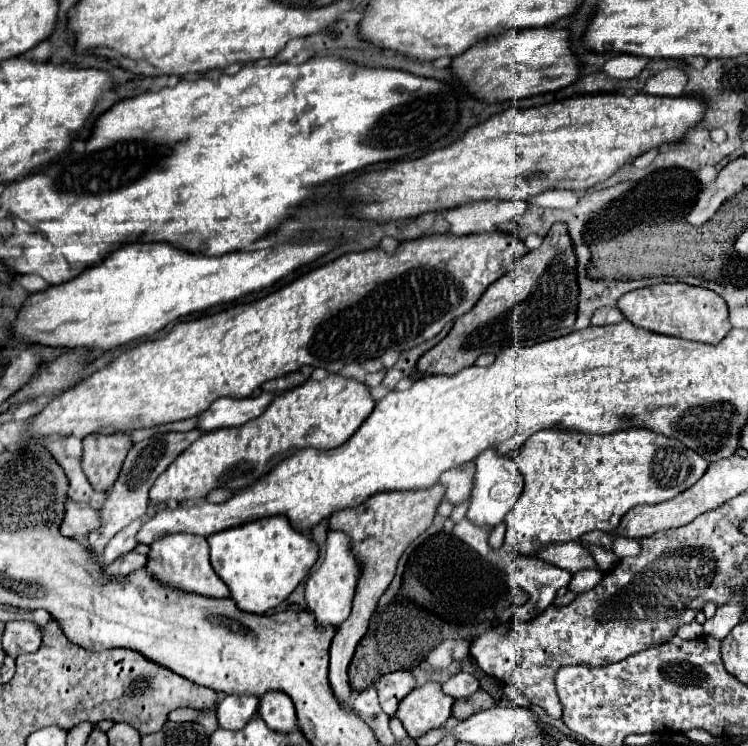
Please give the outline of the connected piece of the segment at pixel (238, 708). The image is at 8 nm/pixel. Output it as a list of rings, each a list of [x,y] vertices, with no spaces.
[[[226,695],[218,703],[218,723],[222,729],[242,729],[252,715],[258,713],[258,699],[254,695]]]

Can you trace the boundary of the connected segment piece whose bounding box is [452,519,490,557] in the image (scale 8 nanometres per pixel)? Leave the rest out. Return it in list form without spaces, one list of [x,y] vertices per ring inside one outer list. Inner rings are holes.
[[[462,519],[460,523],[456,523],[454,531],[452,531],[462,543],[466,543],[468,547],[472,547],[478,555],[486,557],[490,553],[490,545],[488,545],[488,535],[490,531],[488,529],[482,529],[482,527],[476,527],[472,525],[468,519]]]

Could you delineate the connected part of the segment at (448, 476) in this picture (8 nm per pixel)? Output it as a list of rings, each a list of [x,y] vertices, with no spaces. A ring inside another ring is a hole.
[[[474,461],[466,463],[464,467],[456,467],[452,471],[446,471],[440,475],[440,485],[446,487],[444,501],[452,505],[460,505],[470,497],[472,491],[472,475],[474,475]]]

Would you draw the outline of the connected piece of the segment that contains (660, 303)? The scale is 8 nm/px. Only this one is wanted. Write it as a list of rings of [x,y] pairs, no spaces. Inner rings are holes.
[[[660,283],[660,285],[630,291],[620,297],[618,309],[636,327],[642,327],[642,329],[648,329],[648,331],[654,331],[660,335],[682,337],[688,341],[716,345],[732,329],[732,325],[728,321],[726,301],[710,289],[692,287],[686,283]]]

